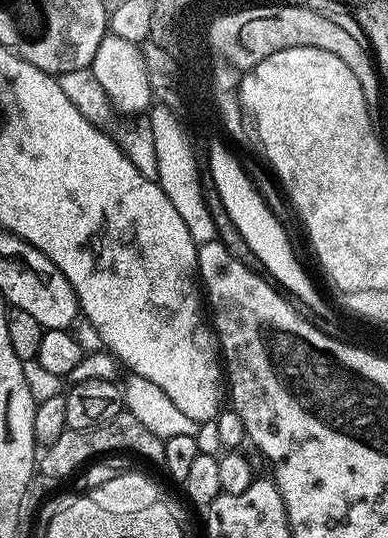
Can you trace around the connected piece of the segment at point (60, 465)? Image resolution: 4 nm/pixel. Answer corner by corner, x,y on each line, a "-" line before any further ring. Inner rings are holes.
121,410
118,415
111,417
103,425
95,425
91,429
68,429
61,432
56,439
44,448
43,454
39,459
39,471
52,481
65,479
76,467
84,465
88,459
93,459
96,455
109,455
112,451
134,451
137,455
142,455
149,463
164,464
163,449
165,440
161,439
151,429
147,429
131,412

